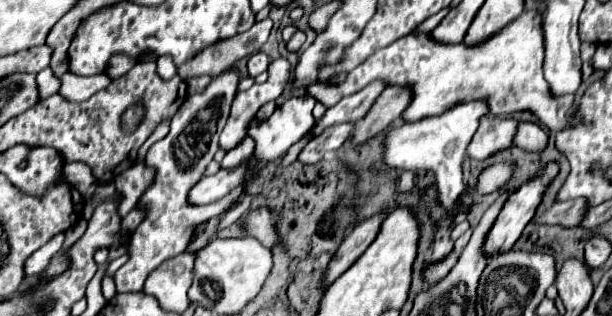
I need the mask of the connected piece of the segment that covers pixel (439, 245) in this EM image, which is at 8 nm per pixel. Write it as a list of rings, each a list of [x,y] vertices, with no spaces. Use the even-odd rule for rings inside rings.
[[[485,99],[455,105],[453,109],[437,115],[437,117],[425,117],[417,123],[405,123],[401,127],[395,127],[391,133],[387,133],[385,145],[385,163],[397,169],[431,169],[437,175],[437,191],[439,191],[439,201],[445,209],[445,219],[439,221],[437,235],[433,239],[433,253],[431,253],[431,263],[443,261],[451,251],[455,241],[451,239],[451,225],[455,221],[457,213],[457,201],[465,189],[463,179],[461,179],[461,163],[465,157],[465,149],[471,143],[481,117],[489,115],[489,105]]]

